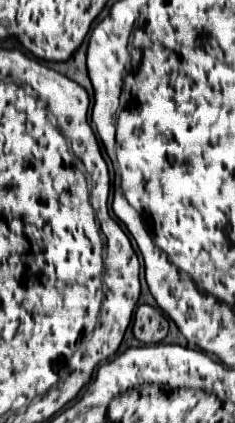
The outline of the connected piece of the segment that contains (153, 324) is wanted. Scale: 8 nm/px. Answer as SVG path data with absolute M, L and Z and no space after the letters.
M139 306L135 310L133 334L145 344L159 344L169 332L169 320L153 306Z

